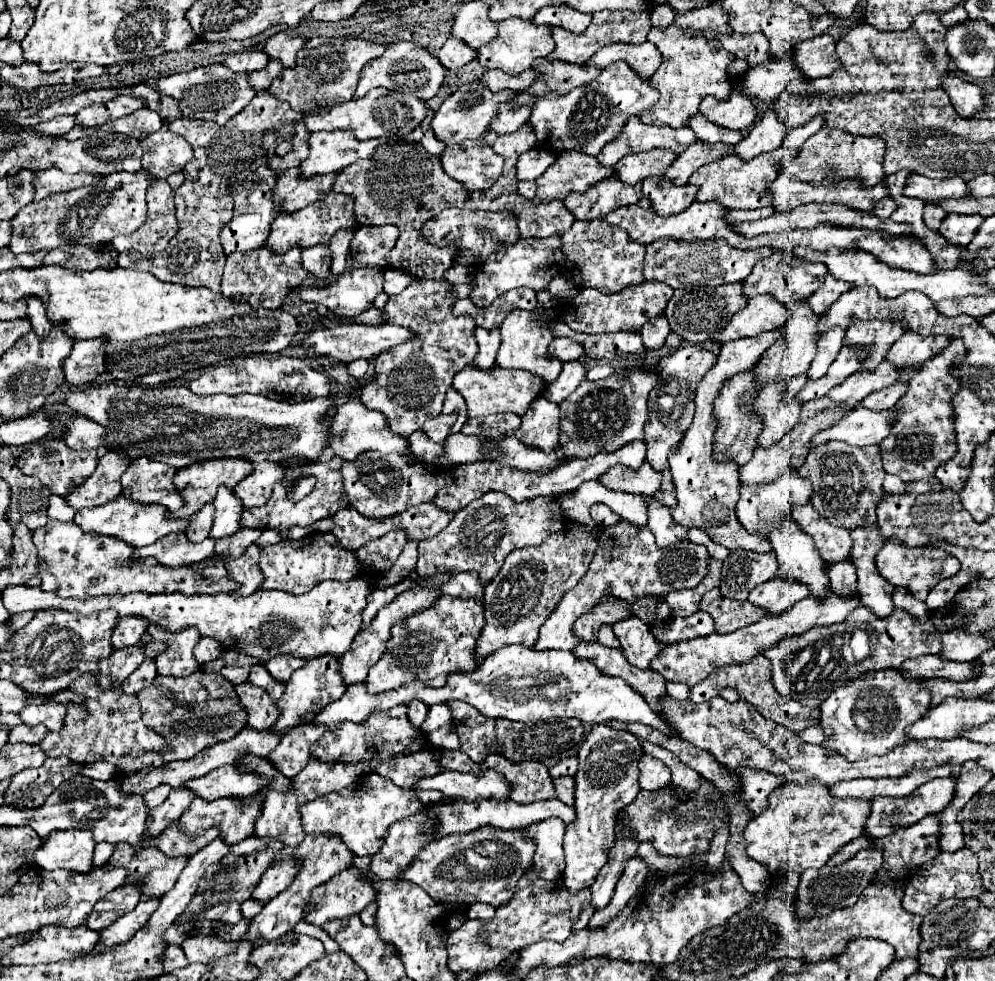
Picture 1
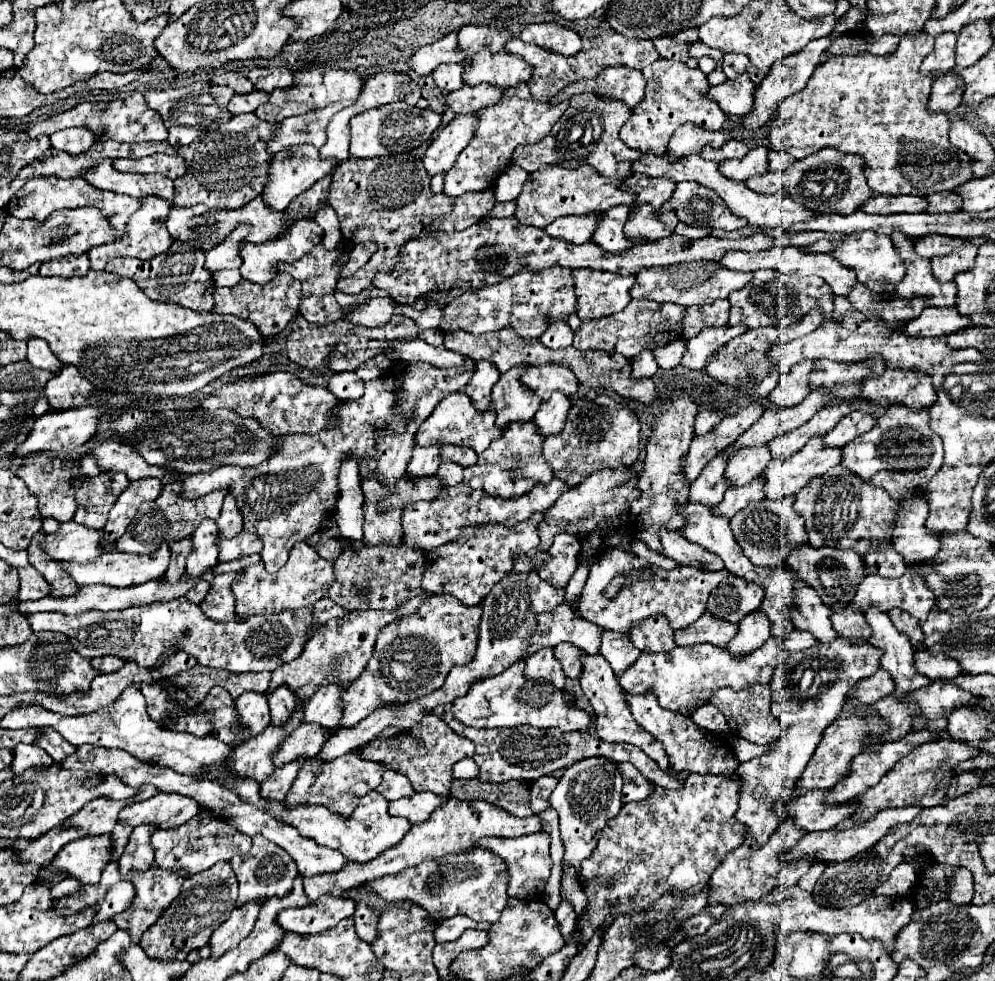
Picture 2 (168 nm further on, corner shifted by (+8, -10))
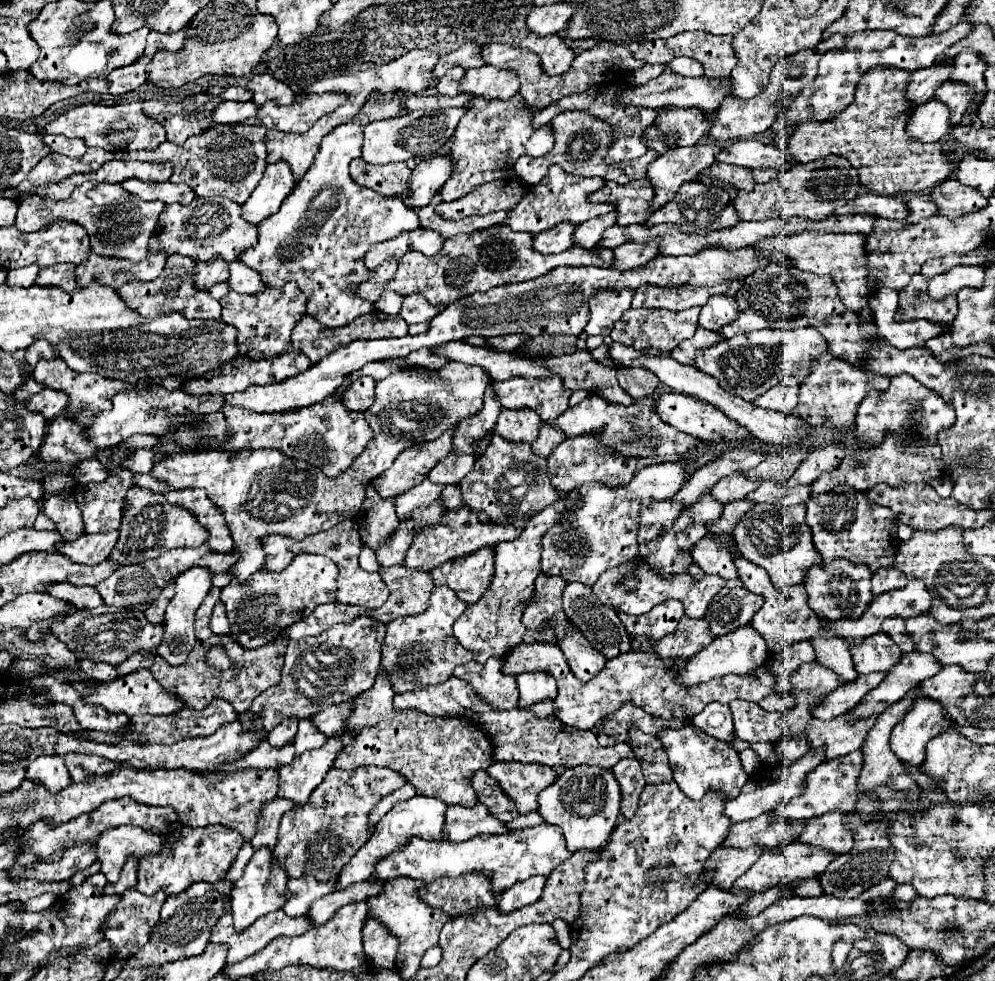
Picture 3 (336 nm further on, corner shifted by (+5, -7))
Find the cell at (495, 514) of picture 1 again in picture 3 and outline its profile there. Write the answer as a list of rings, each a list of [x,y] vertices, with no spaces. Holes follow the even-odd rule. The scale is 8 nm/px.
[[[485,546],[459,558],[457,562],[443,562],[441,566],[431,570],[435,586],[449,586],[459,600],[465,604],[475,604],[493,578],[493,548]]]

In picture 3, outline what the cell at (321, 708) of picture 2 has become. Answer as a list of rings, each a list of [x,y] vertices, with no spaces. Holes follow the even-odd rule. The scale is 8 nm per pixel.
[[[299,718],[299,732],[295,736],[295,750],[297,750],[297,756],[307,752],[307,750],[313,750],[313,748],[321,748],[325,744],[325,734],[321,734],[317,730],[317,726],[313,726],[313,718]]]

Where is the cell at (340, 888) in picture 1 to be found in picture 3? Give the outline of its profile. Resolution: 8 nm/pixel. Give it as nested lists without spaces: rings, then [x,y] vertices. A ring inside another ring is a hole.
[[[222,880],[215,884],[215,888],[217,888],[217,890],[225,896],[225,900],[227,900],[227,912],[225,916],[215,924],[215,928],[213,928],[213,932],[211,932],[211,940],[213,940],[213,942],[225,942],[225,944],[229,946],[227,964],[239,962],[239,960],[243,960],[243,958],[247,958],[247,956],[259,952],[261,948],[265,948],[265,944],[269,944],[269,942],[271,942],[273,938],[277,938],[277,936],[301,936],[301,934],[305,934],[305,930],[311,930],[311,928],[313,928],[313,922],[311,922],[311,918],[307,918],[307,916],[289,918],[283,910],[275,910],[273,914],[267,914],[265,918],[259,918],[253,926],[249,926],[249,930],[243,930],[243,932],[233,930],[232,909],[231,903],[229,902],[233,886],[234,884],[228,880]]]

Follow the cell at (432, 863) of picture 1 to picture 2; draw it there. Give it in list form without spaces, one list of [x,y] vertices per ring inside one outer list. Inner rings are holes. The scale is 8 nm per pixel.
[[[474,849],[474,851],[460,853],[460,855],[446,855],[440,859],[422,861],[420,865],[408,867],[398,875],[386,875],[386,877],[372,879],[372,881],[364,883],[364,887],[372,889],[384,901],[406,901],[408,899],[414,905],[420,905],[422,909],[426,909],[434,921],[464,915],[474,921],[494,923],[494,921],[498,921],[498,917],[508,901],[508,897],[506,897],[506,865],[502,865],[502,861],[498,861],[498,857],[494,857],[492,853],[486,853],[484,849]]]

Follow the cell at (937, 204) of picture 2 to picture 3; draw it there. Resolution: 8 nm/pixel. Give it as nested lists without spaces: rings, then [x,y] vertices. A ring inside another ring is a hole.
[[[915,194],[909,198],[907,204],[909,204],[909,218],[905,218],[907,224],[917,224],[919,220],[937,214],[937,206],[929,202],[929,194]]]

